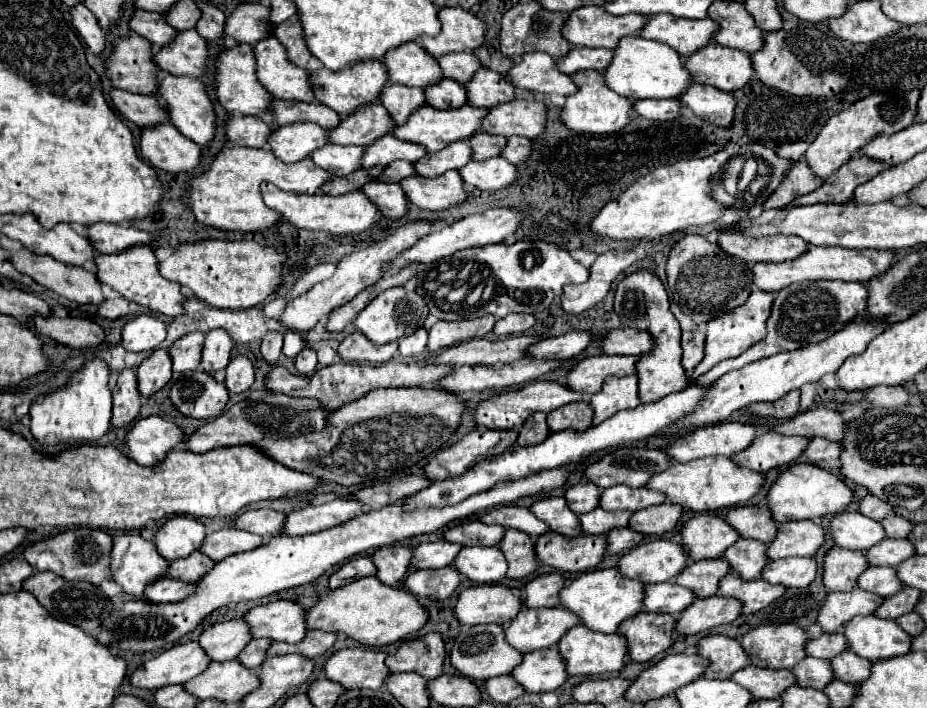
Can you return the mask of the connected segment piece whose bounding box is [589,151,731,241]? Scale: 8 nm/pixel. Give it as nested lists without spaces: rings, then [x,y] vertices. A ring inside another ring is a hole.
[[[719,151],[705,159],[687,159],[653,169],[599,211],[589,225],[591,233],[617,241],[659,239],[673,231],[703,227],[719,219],[725,209],[713,201],[711,185],[719,179],[719,173],[729,159],[731,157],[725,151]]]

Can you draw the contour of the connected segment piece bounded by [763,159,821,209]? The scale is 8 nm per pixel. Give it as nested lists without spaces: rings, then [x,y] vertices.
[[[799,159],[793,163],[791,171],[787,171],[787,179],[783,179],[783,183],[779,183],[779,187],[763,203],[763,209],[781,209],[787,203],[791,203],[797,195],[805,195],[819,185],[821,185],[821,179],[815,179],[807,163]]]

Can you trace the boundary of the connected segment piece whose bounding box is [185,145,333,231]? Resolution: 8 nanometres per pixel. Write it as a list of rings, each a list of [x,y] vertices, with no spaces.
[[[229,145],[215,157],[209,171],[191,179],[189,197],[185,201],[191,205],[199,223],[213,225],[223,231],[263,231],[283,219],[275,209],[267,209],[267,205],[263,203],[261,199],[263,181],[273,183],[283,191],[319,195],[321,187],[331,179],[333,175],[317,167],[311,159],[303,159],[299,163],[287,165],[279,161],[269,151],[269,147],[249,149],[249,147]]]

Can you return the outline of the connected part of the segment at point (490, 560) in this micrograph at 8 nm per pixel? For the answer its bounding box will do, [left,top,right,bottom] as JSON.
[455,547,507,583]

